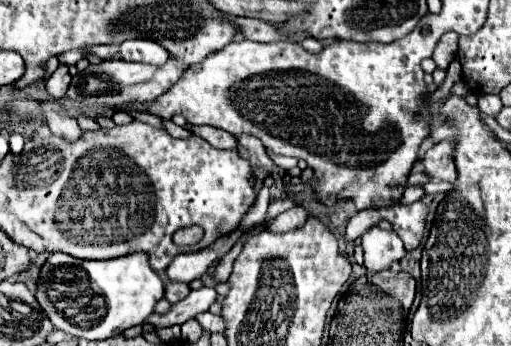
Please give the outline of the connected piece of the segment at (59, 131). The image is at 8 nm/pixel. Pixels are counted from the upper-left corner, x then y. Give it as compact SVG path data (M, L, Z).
M54 100L46 102L46 112L50 112L50 116L46 116L46 124L50 126L54 136L60 136L68 142L82 138L82 128L78 126L78 122L74 118L58 116L58 112L54 112Z

